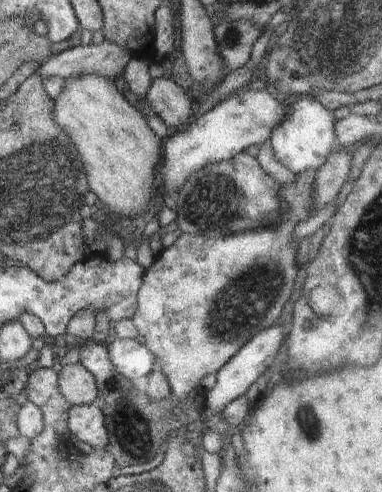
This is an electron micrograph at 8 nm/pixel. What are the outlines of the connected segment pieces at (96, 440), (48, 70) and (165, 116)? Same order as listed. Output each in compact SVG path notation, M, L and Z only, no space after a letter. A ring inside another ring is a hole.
M97 402L71 405L68 410L68 430L70 430L70 435L94 448L104 448L108 444L108 430L104 424L104 414Z
M105 40L100 44L79 45L51 55L40 63L36 74L41 78L58 76L64 80L84 74L98 74L121 84L124 70L132 56L130 50Z
M164 76L154 79L151 83L145 98L154 113L169 129L175 129L178 122L183 125L187 123L191 116L192 103L184 89Z

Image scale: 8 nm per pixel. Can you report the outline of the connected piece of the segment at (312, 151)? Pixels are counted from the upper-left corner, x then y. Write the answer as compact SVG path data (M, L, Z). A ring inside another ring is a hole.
M300 94L289 99L290 114L282 124L278 124L272 130L269 138L274 150L274 158L284 164L294 174L302 174L304 170L318 170L324 160L335 150L337 144L335 139L335 122L337 112L326 110L320 102L307 94Z

